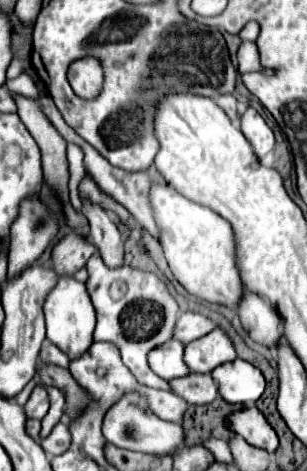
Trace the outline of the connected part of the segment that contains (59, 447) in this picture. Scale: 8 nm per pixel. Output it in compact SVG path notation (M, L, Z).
M58 422L58 424L54 426L54 430L50 432L50 436L40 442L40 446L42 446L48 454L62 454L62 452L66 452L68 446L70 446L68 426L62 424L62 422Z

